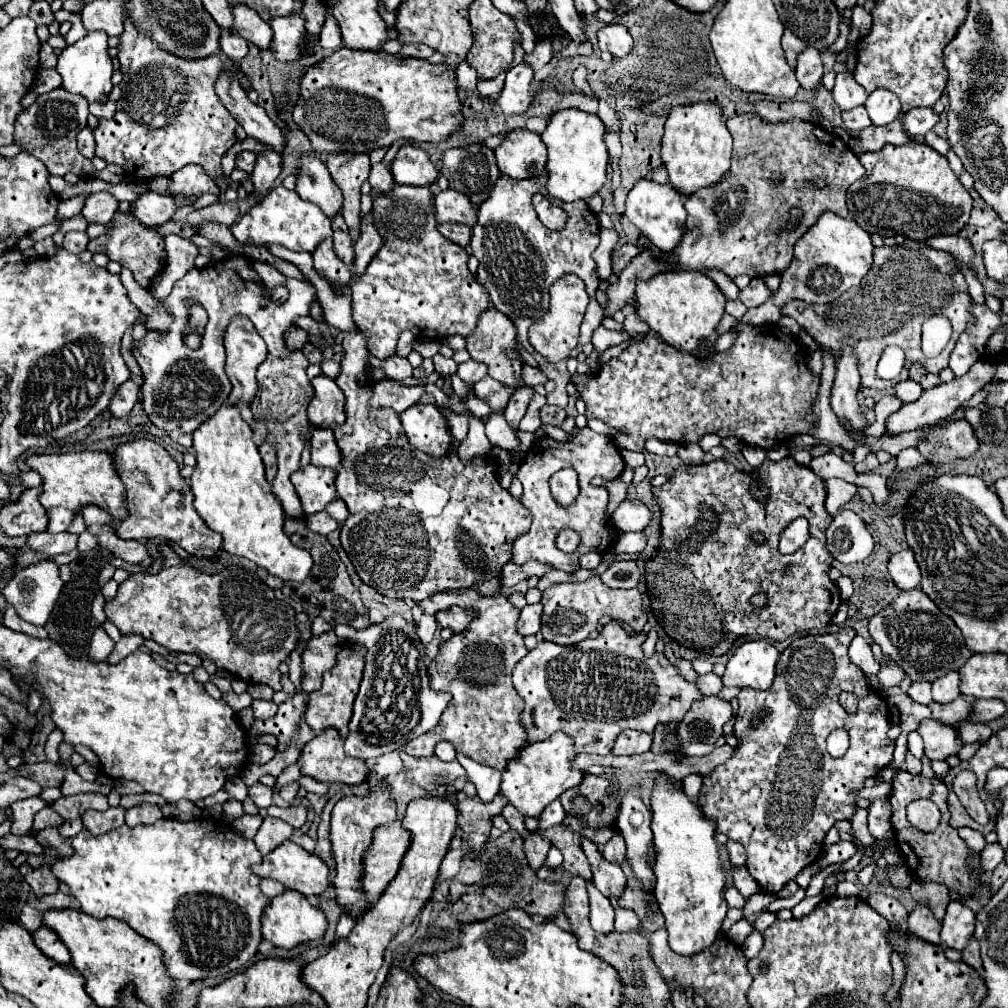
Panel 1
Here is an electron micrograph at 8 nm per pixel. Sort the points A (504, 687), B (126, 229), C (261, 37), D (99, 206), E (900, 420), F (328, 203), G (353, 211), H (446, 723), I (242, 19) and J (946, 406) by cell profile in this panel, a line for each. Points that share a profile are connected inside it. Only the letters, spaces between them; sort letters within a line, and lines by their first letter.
A H
B
C I
D
E J
F
G

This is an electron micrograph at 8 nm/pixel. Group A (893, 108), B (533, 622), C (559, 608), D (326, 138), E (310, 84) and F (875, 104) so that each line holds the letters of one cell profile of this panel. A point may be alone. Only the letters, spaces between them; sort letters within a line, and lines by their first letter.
A F
B
C
D E

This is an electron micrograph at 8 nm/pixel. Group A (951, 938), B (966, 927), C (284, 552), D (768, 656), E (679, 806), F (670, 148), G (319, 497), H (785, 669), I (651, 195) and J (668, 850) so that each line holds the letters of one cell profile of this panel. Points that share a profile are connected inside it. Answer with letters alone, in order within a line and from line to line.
A B
C
D
E J
F
G
H
I

